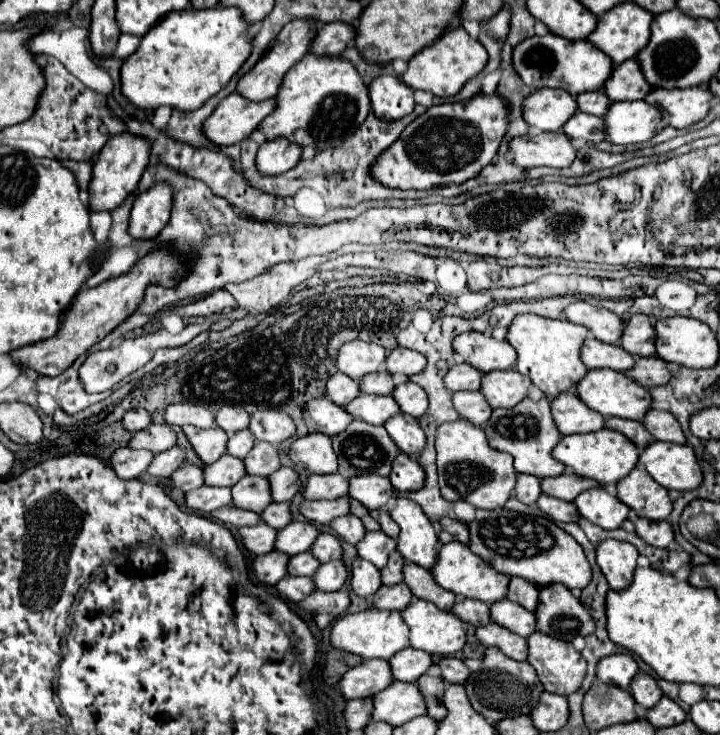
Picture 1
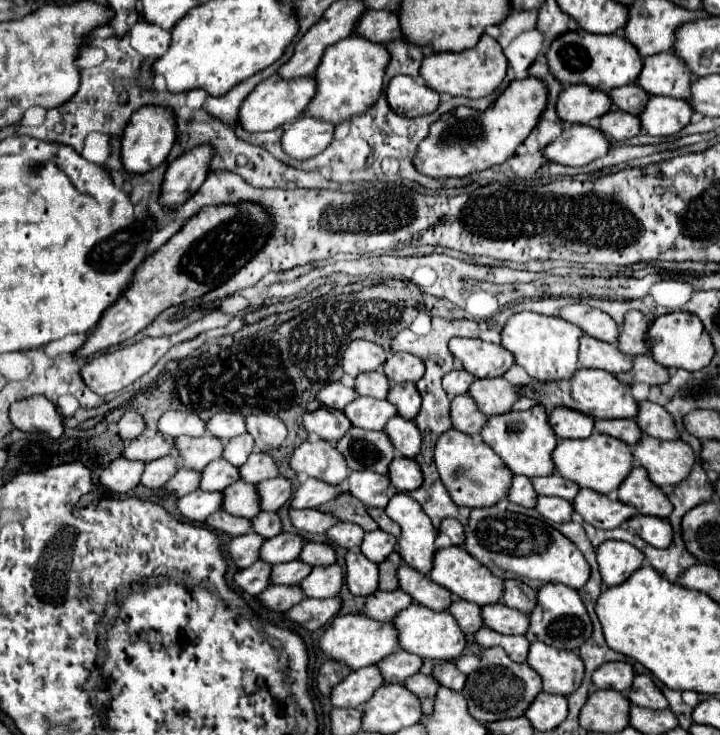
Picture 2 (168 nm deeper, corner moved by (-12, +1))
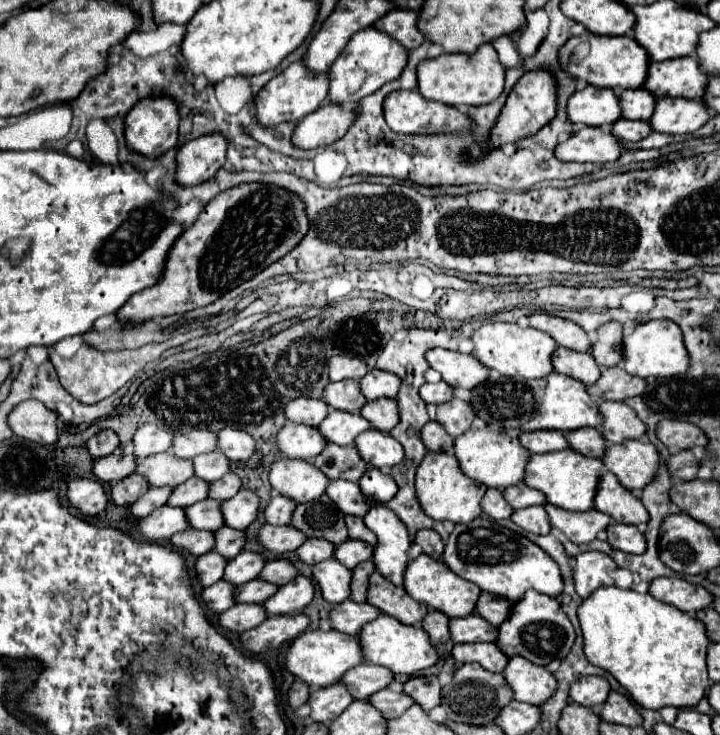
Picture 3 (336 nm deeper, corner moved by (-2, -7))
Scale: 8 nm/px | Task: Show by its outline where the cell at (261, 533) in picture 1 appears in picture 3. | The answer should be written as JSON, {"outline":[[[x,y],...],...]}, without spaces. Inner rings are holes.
{"outline":[[[208,552],[196,560],[196,572],[200,576],[202,586],[212,586],[224,576],[224,568],[228,564],[228,558],[220,556],[218,552]]]}

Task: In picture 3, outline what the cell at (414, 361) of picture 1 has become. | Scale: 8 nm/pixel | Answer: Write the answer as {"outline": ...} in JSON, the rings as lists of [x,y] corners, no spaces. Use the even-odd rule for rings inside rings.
{"outline":[[[370,370],[362,380],[360,380],[360,388],[364,392],[364,396],[368,400],[374,400],[374,398],[396,398],[398,394],[398,388],[402,386],[402,380],[386,370]]]}

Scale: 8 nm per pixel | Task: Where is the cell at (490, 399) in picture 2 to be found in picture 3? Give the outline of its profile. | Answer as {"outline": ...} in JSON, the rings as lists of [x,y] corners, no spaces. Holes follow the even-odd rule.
{"outline":[[[452,398],[446,404],[440,404],[436,412],[436,420],[444,424],[446,432],[450,432],[450,436],[454,438],[466,432],[472,426],[474,418],[476,418],[476,412],[472,404],[468,400],[458,400],[458,398]]]}

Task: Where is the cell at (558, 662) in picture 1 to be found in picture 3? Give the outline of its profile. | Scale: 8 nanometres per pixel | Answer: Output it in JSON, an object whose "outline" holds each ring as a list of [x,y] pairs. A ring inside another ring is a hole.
{"outline":[[[512,656],[502,672],[514,690],[514,700],[542,706],[558,688],[558,680],[546,666],[532,664],[522,656]]]}

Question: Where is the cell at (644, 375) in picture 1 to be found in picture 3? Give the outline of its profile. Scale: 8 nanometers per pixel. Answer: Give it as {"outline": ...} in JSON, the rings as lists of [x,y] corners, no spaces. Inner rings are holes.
{"outline":[[[604,368],[600,380],[588,388],[588,392],[600,400],[626,400],[640,396],[646,390],[646,380],[630,376],[622,368]]]}

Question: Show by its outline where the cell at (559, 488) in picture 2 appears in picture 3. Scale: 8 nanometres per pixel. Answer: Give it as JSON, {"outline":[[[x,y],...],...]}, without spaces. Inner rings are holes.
{"outline":[[[526,484],[506,488],[504,496],[510,502],[510,506],[516,510],[526,508],[526,506],[534,506],[534,504],[546,504],[546,496],[542,492],[536,492],[536,488],[530,488]]]}

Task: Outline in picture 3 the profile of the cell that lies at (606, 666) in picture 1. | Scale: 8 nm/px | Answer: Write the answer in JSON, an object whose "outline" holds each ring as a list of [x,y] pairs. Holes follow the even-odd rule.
{"outline":[[[582,676],[570,688],[570,698],[582,706],[598,708],[606,702],[610,694],[610,684],[602,676]]]}

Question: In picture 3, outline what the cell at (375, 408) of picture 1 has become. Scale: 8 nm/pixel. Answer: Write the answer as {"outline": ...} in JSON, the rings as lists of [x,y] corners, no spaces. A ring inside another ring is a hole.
{"outline":[[[332,410],[318,428],[326,436],[328,442],[350,446],[350,444],[354,444],[356,436],[370,430],[372,424],[358,412],[354,414],[354,412],[346,412],[346,410]]]}

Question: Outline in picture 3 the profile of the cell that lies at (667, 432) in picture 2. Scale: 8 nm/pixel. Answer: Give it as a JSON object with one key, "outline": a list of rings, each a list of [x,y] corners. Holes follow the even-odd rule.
{"outline":[[[600,402],[606,422],[602,434],[610,444],[622,444],[626,440],[642,440],[646,436],[646,424],[624,402]]]}

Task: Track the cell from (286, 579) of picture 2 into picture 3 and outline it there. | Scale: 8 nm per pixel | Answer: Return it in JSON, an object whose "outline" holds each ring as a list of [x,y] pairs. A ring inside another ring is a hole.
{"outline":[[[250,580],[242,586],[238,586],[238,602],[258,602],[258,604],[264,604],[270,596],[274,596],[278,592],[278,584],[270,584],[266,580]]]}

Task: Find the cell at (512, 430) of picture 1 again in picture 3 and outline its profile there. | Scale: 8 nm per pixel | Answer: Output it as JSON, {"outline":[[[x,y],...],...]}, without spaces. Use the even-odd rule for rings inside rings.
{"outline":[[[486,427],[466,430],[462,436],[454,440],[456,458],[460,460],[462,470],[466,476],[478,480],[488,488],[508,488],[522,484],[526,474],[526,464],[530,460],[530,452],[520,444],[518,438],[510,438],[504,430],[494,430]]]}

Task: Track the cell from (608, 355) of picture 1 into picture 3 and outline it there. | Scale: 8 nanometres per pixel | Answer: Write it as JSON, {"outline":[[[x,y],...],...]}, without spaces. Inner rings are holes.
{"outline":[[[556,348],[554,350],[554,370],[566,376],[572,376],[586,386],[592,386],[600,378],[600,368],[590,354],[574,352],[570,348]]]}

